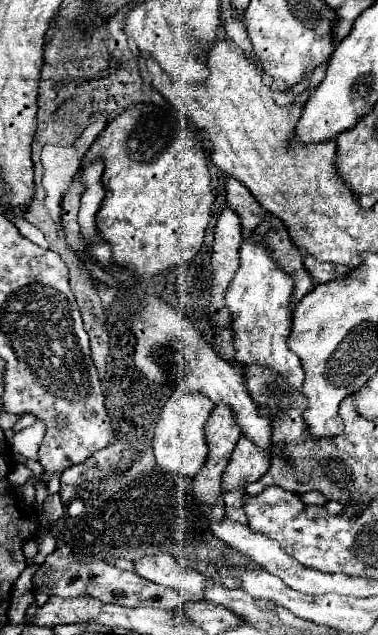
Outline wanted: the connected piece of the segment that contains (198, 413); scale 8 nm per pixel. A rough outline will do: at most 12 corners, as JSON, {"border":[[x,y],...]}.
{"border":[[180,386],[160,412],[156,464],[194,478],[214,408]]}

